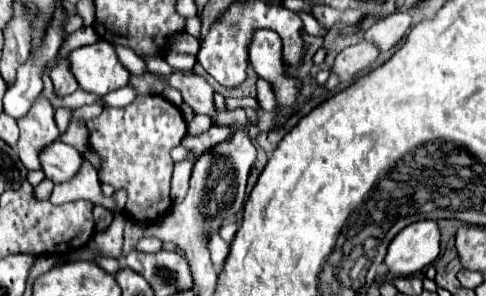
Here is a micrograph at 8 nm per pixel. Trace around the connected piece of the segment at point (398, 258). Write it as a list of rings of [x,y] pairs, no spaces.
[[[418,221],[404,227],[390,243],[384,265],[396,277],[412,275],[432,261],[440,253],[440,231],[436,221]]]

